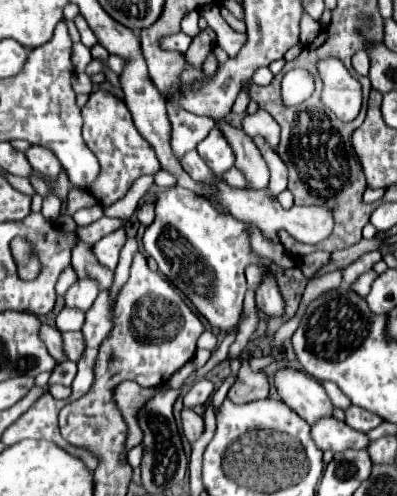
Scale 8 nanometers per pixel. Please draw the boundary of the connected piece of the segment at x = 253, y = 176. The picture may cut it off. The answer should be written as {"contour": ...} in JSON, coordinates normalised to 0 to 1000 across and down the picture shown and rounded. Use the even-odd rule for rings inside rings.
{"contour":[[[564,242],[544,246],[544,258],[559,262],[574,290],[584,294],[594,310],[594,339],[615,347],[620,363],[630,367],[630,379],[670,379],[675,375],[675,335],[640,290],[640,282],[605,258],[589,258],[569,250]]]}

